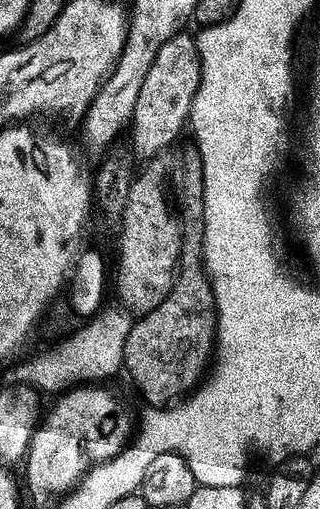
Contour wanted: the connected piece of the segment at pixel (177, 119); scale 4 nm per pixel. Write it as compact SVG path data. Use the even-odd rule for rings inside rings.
M180 32L170 38L157 51L157 58L145 76L141 97L137 99L135 121L130 127L130 137L135 137L135 150L143 160L154 160L164 153L170 142L175 142L188 129L191 109L201 84L203 61L199 55L199 43L187 32Z

